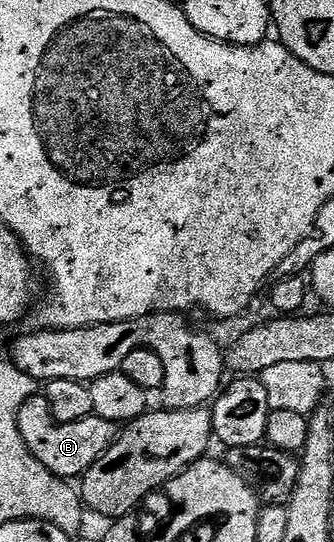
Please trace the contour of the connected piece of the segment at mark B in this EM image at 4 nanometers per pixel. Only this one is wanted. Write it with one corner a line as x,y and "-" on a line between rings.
33,397
24,402
18,413
18,429
32,456
51,475
65,481
79,480
90,469
90,465
94,465
94,461
106,453
108,446
115,443
117,437
113,424
107,423
105,419
89,417
73,423
55,422
43,397

